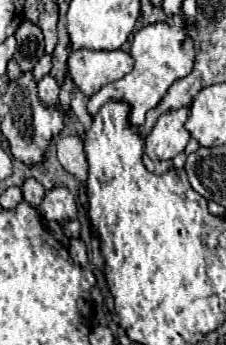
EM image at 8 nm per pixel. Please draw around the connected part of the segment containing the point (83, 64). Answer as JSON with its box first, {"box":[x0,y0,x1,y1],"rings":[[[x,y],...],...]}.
{"box":[68,50,134,96],"rings":[[[72,50],[68,72],[86,96],[96,94],[104,84],[120,80],[134,68],[132,54],[126,50]]]}

